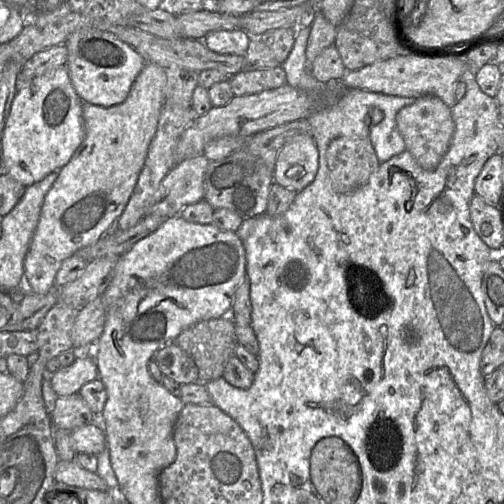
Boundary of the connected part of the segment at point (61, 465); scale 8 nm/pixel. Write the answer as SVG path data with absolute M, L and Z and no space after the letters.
M76 460L59 461L55 481L83 489L110 491L107 483L96 472L84 469Z

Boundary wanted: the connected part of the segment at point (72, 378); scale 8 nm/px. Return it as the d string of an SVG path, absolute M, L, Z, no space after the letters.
M79 354L67 367L51 374L52 389L59 397L77 394L81 387L99 377L97 364L91 354Z

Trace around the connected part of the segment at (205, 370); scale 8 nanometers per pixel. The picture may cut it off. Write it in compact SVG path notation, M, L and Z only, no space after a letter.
M230 316L198 321L183 330L174 340L195 362L199 376L198 381L206 384L223 377L225 365L234 354L237 342L235 324Z

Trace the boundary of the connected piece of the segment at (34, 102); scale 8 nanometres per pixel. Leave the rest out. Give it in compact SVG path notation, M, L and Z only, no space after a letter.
M66 66L35 77L27 86L17 90L2 135L2 171L27 187L42 180L56 168L65 166L85 138L83 104L71 83Z

